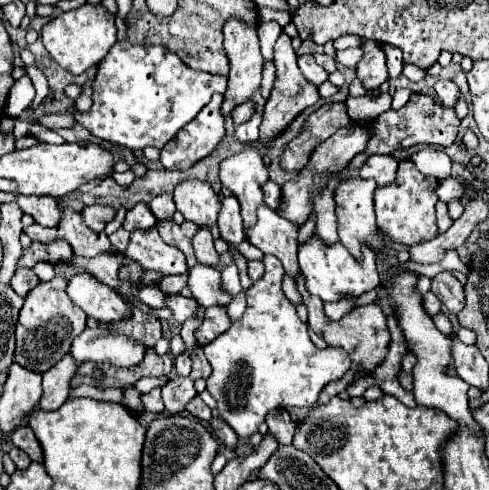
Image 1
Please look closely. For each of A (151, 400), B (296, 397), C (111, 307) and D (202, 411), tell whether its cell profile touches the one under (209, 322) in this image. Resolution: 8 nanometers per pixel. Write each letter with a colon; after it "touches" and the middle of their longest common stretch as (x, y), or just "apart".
A: apart
B: touches (219, 334)
C: apart
D: apart

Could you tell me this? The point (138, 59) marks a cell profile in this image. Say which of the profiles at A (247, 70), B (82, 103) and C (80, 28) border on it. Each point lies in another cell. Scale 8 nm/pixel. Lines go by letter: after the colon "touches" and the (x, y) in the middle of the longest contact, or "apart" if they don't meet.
A: touches (226, 85)
B: touches (91, 100)
C: touches (107, 54)

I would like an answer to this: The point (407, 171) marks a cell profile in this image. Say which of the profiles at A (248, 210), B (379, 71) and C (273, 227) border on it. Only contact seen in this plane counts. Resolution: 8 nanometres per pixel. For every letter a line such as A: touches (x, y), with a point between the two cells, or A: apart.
A: apart
B: apart
C: apart

